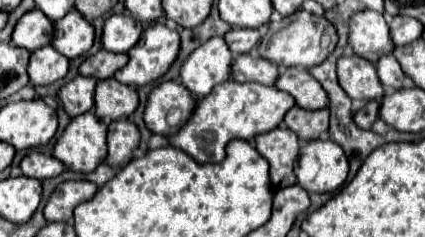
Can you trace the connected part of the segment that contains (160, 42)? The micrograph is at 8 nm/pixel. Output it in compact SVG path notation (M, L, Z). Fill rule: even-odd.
M152 23L142 31L138 43L128 51L128 63L114 75L120 83L140 87L160 79L174 63L180 37L164 23Z

